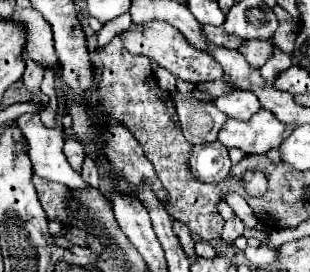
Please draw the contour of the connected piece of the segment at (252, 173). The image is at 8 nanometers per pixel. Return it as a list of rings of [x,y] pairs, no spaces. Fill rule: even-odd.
[[[246,170],[242,176],[242,186],[252,196],[266,194],[266,176],[260,170]]]

